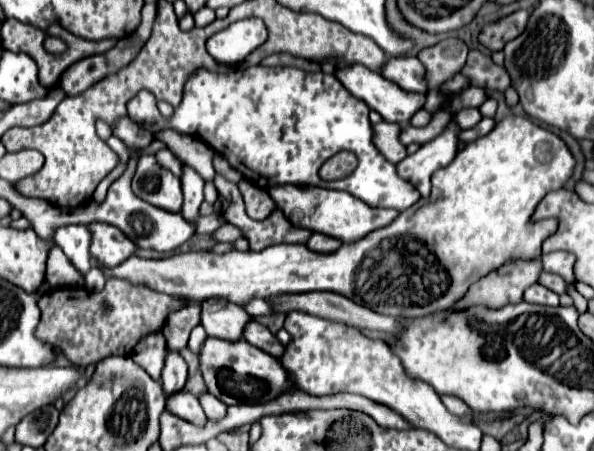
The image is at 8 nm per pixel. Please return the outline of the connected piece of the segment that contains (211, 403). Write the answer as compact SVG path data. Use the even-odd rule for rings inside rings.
M210 393L200 395L200 405L202 405L206 417L212 421L220 421L220 417L224 417L224 413L226 413L226 405L220 399L212 397Z

